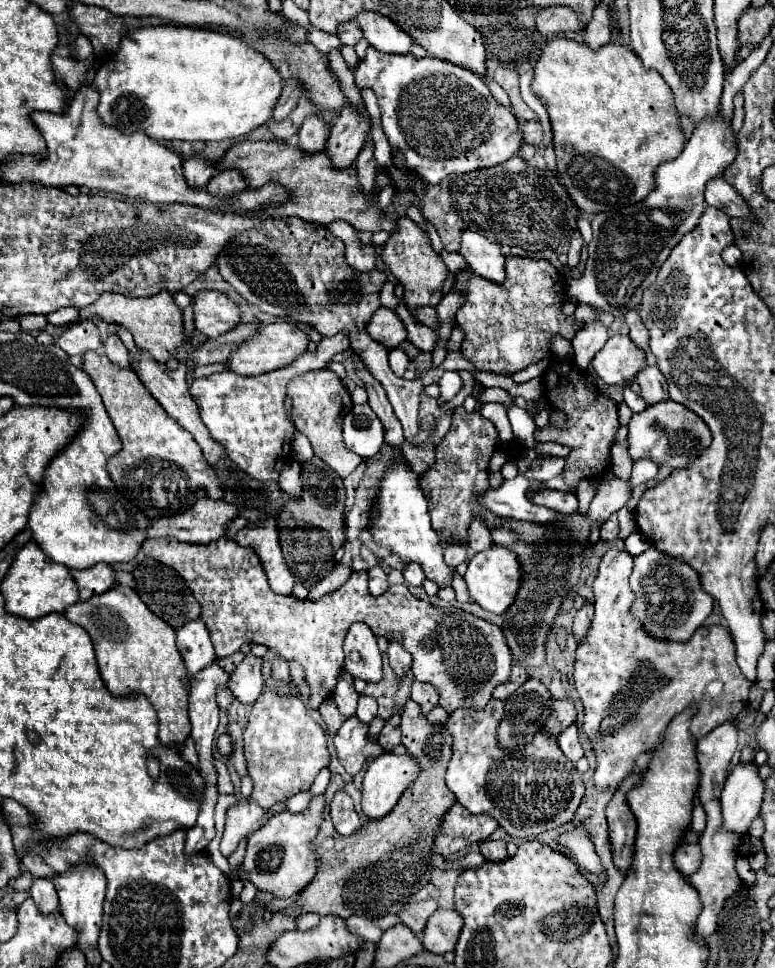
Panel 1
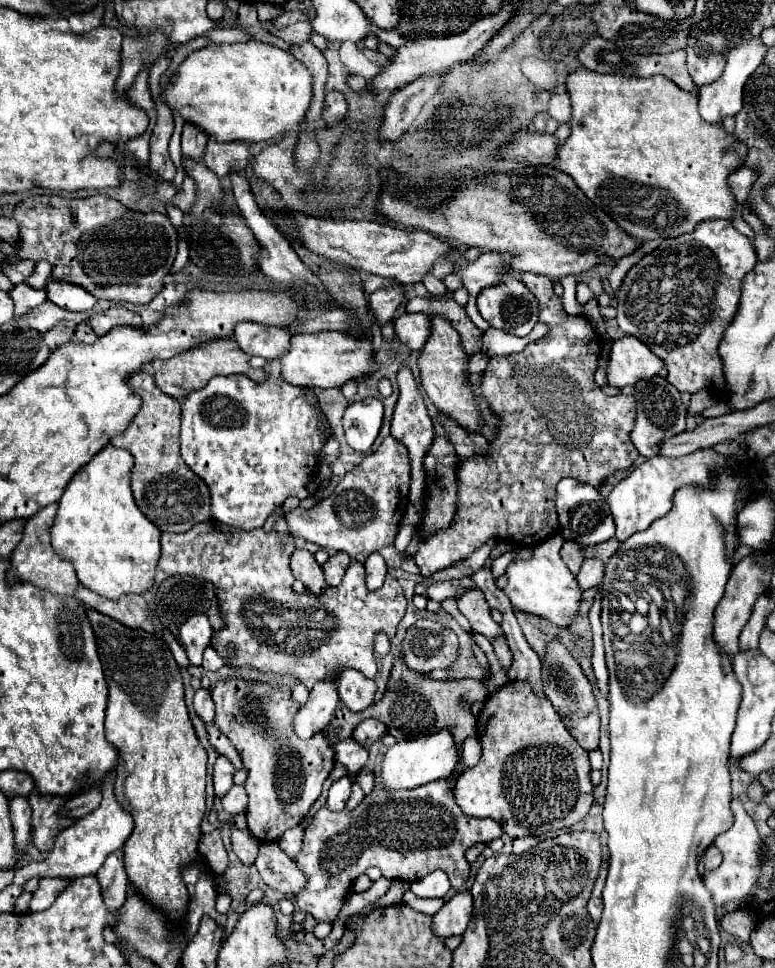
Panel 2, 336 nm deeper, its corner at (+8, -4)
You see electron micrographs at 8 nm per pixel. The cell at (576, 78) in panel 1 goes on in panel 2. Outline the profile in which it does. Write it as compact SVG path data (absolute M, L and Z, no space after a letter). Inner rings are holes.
M580 67L566 77L572 99L570 137L558 147L556 165L570 175L584 195L610 215L630 237L638 241L678 237L690 233L696 223L708 219L730 219L736 199L726 179L744 163L744 145L726 135L722 125L710 125L698 115L698 97L682 91L666 77L602 75Z

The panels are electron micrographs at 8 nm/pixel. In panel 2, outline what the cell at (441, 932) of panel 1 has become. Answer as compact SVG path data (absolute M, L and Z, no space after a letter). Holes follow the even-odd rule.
M470 891L456 893L444 907L432 917L432 931L446 939L452 935L462 935L472 919L472 895Z

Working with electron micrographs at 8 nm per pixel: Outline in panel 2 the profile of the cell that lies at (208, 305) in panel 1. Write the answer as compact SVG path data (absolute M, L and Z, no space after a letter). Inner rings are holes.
M238 323L232 339L246 355L260 355L266 361L276 359L290 347L290 333L286 329L262 323Z

